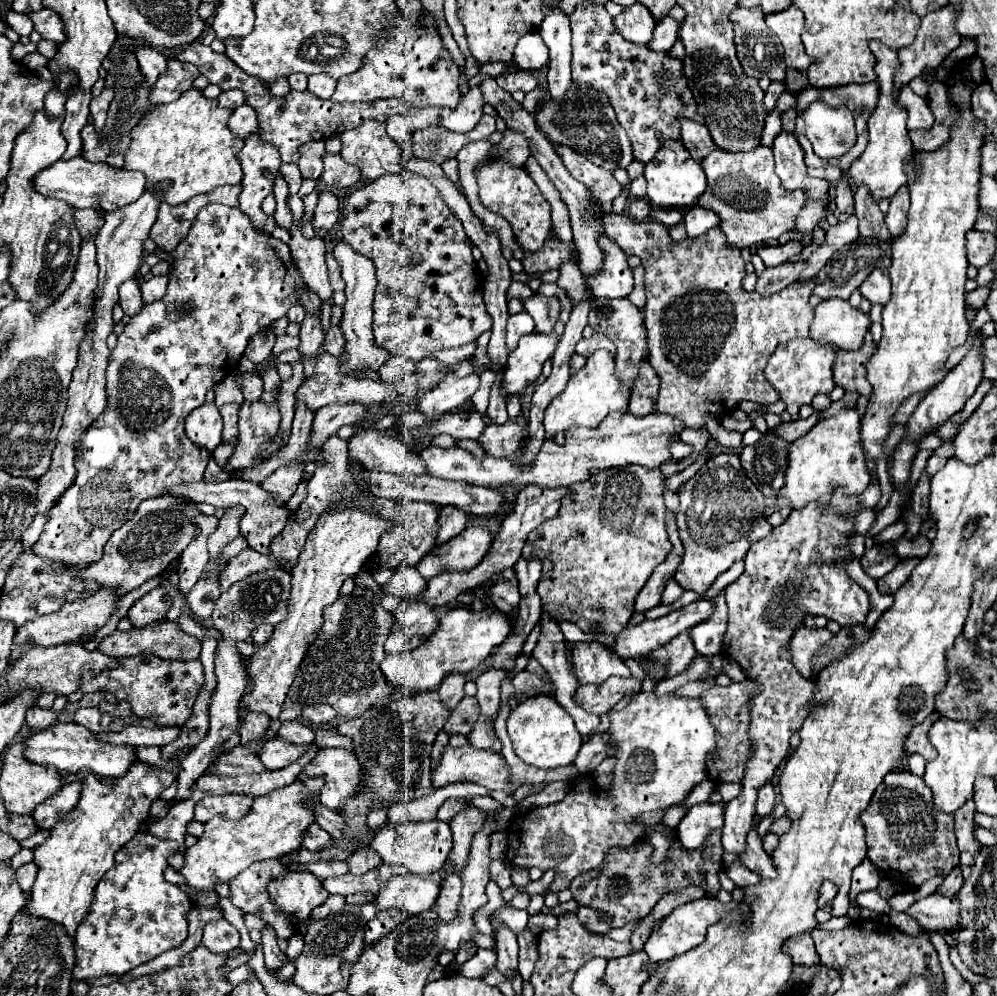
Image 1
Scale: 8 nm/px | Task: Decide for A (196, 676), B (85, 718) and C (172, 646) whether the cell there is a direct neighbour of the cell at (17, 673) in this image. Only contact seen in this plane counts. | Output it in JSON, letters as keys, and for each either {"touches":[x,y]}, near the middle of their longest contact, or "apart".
{"A":{"touches":[97,673]},"B":"apart","C":{"touches":[107,654]}}

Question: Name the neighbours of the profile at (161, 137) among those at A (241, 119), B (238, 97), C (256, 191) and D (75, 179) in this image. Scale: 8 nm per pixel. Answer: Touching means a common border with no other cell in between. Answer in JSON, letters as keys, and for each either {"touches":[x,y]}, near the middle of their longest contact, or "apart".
{"A":{"touches":[230,128]},"B":{"touches":[223,107]},"C":{"touches":[240,162]},"D":{"touches":[138,171]}}

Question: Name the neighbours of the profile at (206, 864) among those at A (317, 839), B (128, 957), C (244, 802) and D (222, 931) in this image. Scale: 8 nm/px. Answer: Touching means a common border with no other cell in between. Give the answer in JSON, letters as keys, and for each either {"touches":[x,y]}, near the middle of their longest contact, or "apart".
{"A":{"touches":[305,833]},"B":{"touches":[187,896]},"C":{"touches":[231,819]},"D":"apart"}

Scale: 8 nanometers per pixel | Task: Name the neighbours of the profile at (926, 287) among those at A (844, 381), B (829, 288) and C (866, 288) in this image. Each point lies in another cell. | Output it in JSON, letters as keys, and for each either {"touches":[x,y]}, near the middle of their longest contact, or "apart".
{"A":{"touches":[873,353]},"B":{"touches":[891,253]},"C":{"touches":[890,285]}}

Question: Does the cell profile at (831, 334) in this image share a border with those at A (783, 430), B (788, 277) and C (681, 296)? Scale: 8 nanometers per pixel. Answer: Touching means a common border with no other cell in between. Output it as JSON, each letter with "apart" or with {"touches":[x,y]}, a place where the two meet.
{"A":"apart","B":"apart","C":{"touches":[810,322]}}

